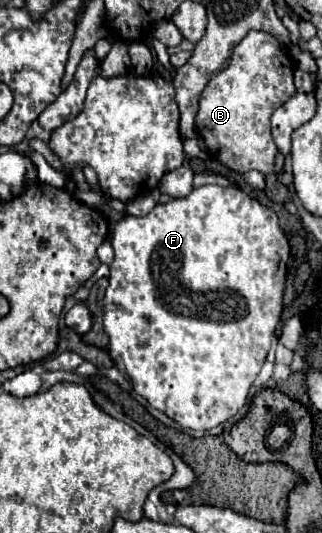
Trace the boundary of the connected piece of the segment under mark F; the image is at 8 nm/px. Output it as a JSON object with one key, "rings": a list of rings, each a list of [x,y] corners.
{"rings":[[[203,185],[193,189],[187,197],[171,199],[165,205],[155,205],[155,209],[145,217],[123,217],[113,225],[111,245],[115,251],[115,259],[111,263],[109,287],[103,299],[103,325],[109,335],[109,355],[113,363],[125,373],[133,385],[133,389],[149,401],[151,407],[159,409],[175,423],[187,429],[213,429],[219,423],[233,417],[247,401],[247,393],[255,377],[259,375],[267,351],[271,347],[271,339],[275,335],[277,323],[283,311],[283,291],[285,291],[285,265],[289,259],[289,241],[279,227],[275,211],[261,205],[257,199],[249,197],[237,187],[219,187],[219,185]]]}

